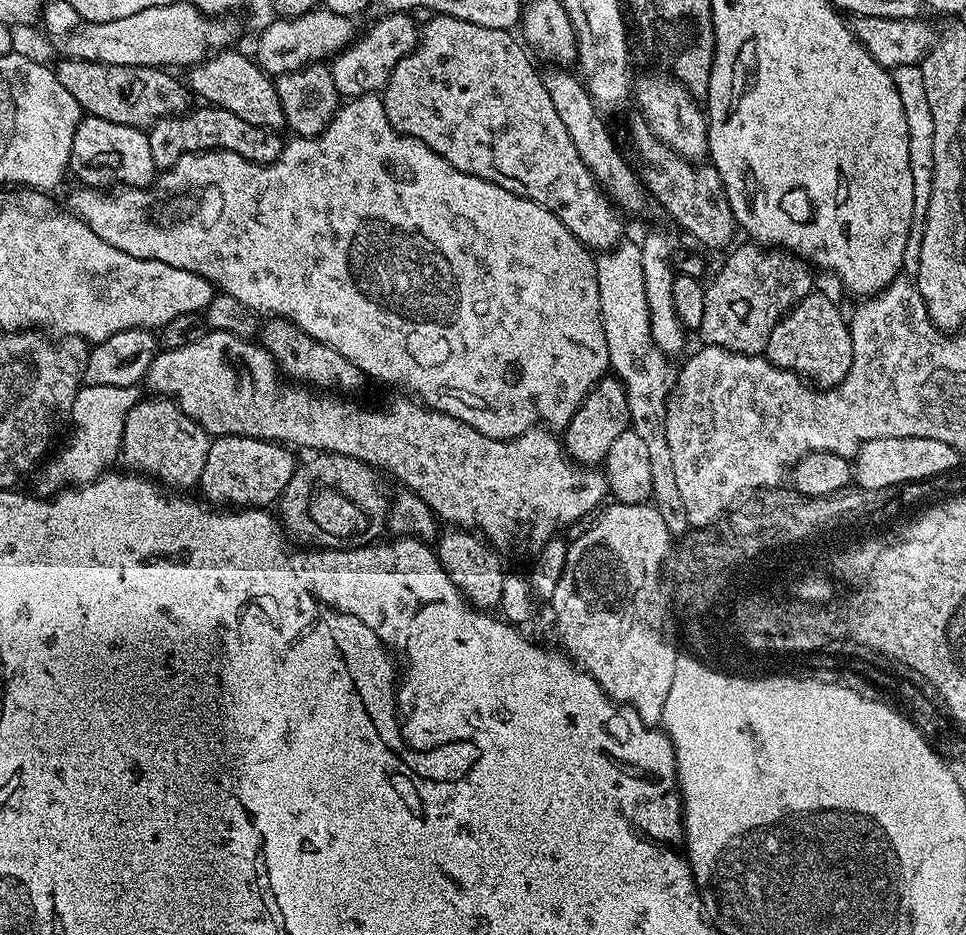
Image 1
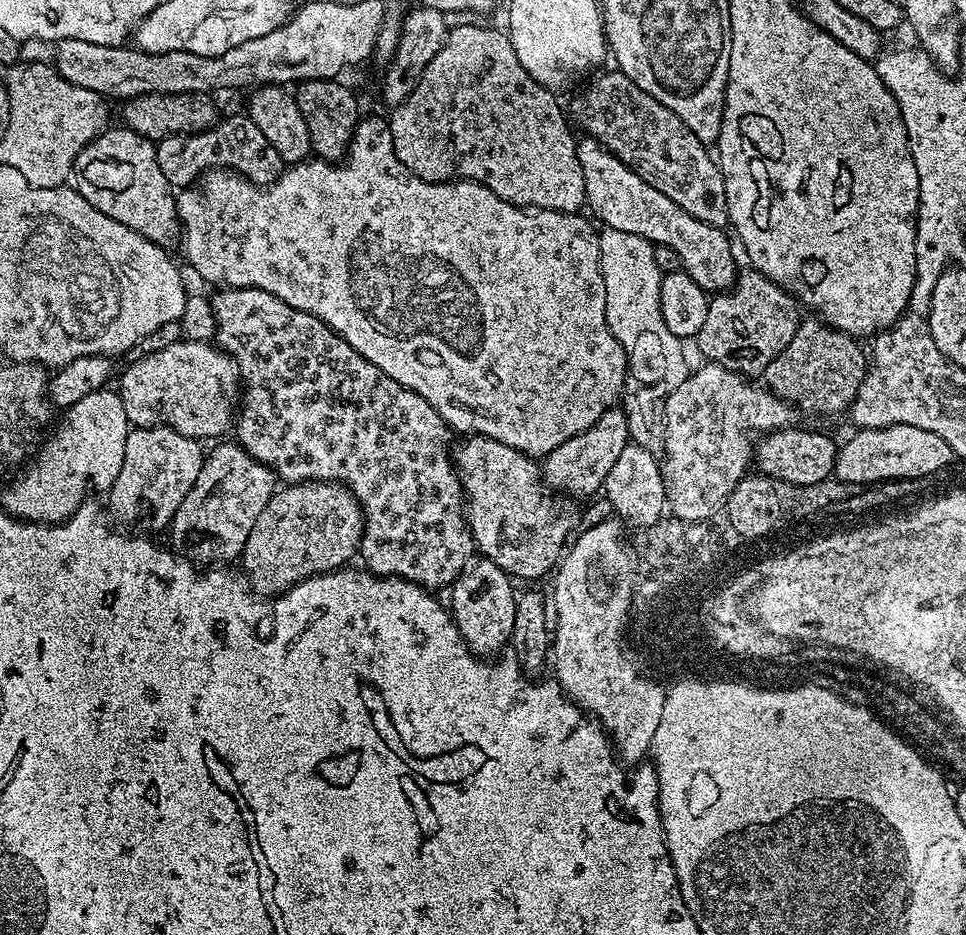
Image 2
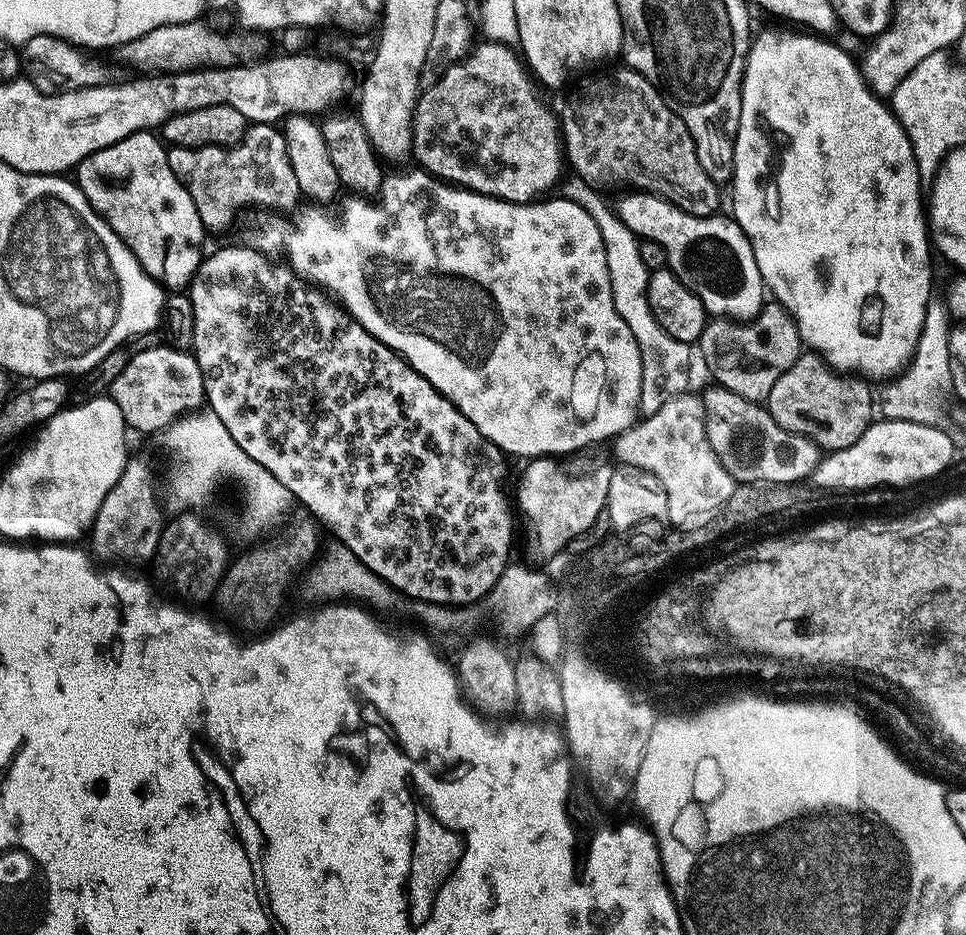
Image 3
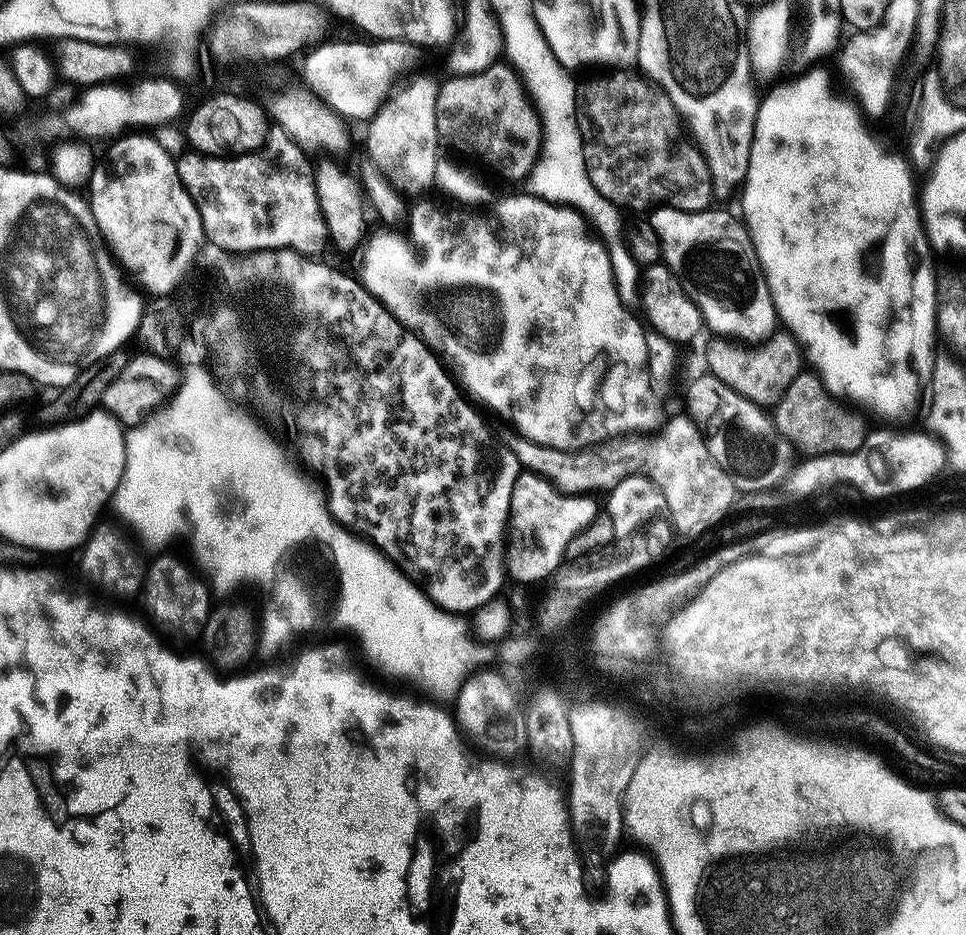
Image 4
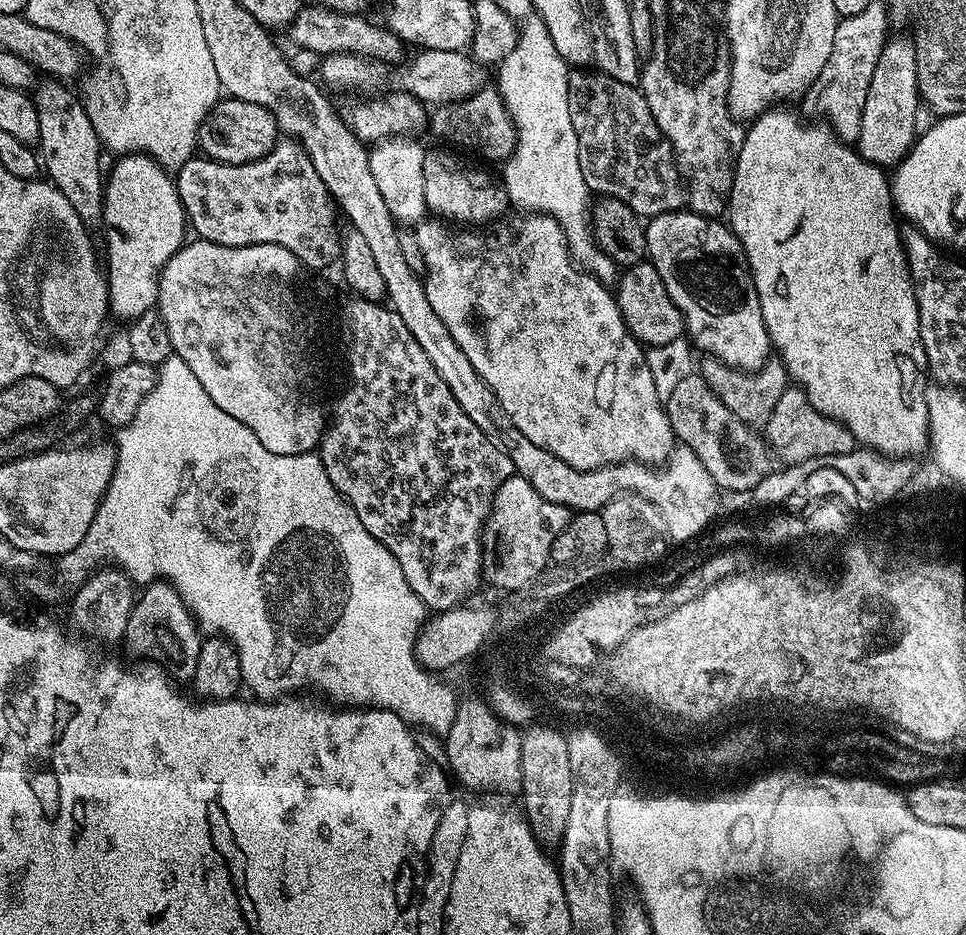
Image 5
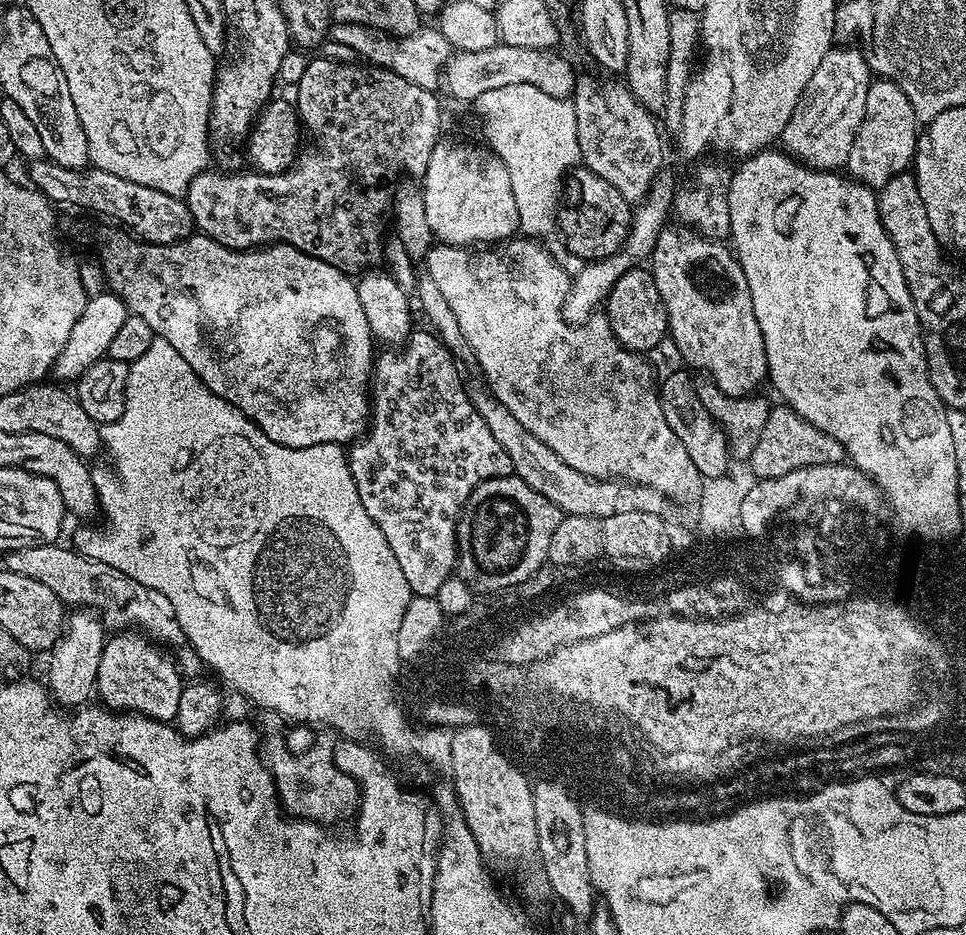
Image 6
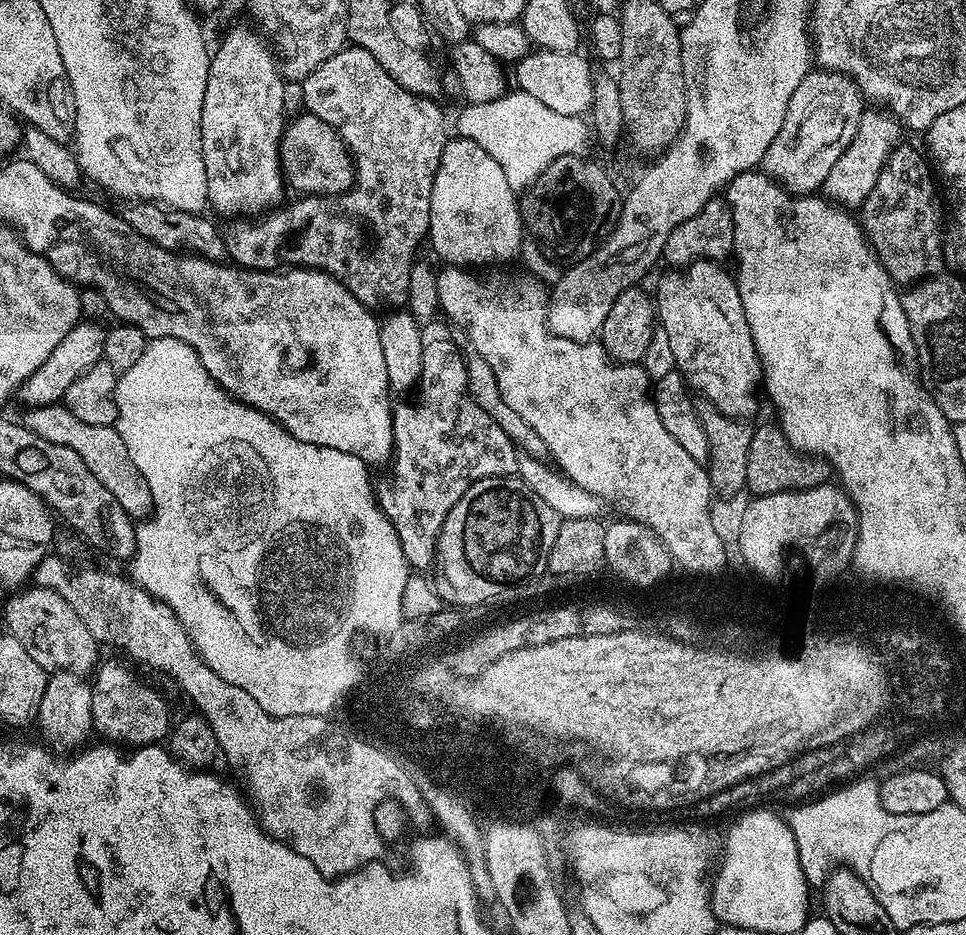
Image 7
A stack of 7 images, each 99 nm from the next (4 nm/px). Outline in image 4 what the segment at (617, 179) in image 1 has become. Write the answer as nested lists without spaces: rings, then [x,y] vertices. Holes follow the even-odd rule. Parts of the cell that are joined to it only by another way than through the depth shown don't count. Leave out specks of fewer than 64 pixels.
[[[657,206],[651,209],[649,216],[652,217],[649,218],[647,227],[660,244],[663,263],[667,264],[674,278],[678,278],[690,302],[698,306],[704,319],[704,328],[720,338],[759,342],[777,329],[776,307],[768,283],[764,280],[764,271],[760,268],[758,254],[754,250],[748,229],[737,217],[735,220],[730,213],[719,212],[718,208],[713,206],[706,212],[683,212],[677,208]]]

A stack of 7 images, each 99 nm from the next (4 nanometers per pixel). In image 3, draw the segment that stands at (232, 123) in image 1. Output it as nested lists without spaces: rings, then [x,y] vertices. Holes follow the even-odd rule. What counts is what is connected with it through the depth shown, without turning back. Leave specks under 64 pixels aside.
[[[252,124],[244,131],[244,137],[231,148],[209,144],[201,148],[169,147],[168,161],[170,170],[174,170],[178,182],[182,182],[182,186],[190,194],[194,210],[198,210],[198,218],[202,218],[205,229],[208,230],[226,227],[243,204],[257,204],[263,210],[295,209],[296,199],[301,199],[302,196],[298,178],[294,178],[294,166],[290,166],[290,158],[286,154],[284,133],[271,124]]]

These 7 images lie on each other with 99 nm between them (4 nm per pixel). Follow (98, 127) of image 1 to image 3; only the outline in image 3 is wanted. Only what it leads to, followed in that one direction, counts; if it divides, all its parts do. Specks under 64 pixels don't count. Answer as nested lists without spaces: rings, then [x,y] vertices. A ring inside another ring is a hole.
[[[155,131],[135,132],[122,138],[122,142],[114,142],[114,146],[90,154],[76,165],[74,180],[93,210],[111,226],[118,238],[122,238],[122,242],[126,242],[148,276],[163,282],[169,289],[172,287],[172,290],[179,289],[176,288],[179,284],[191,285],[192,276],[202,263],[200,247],[204,244],[206,229],[202,218],[198,218],[198,210],[194,210],[190,194],[182,182],[178,182],[174,170],[170,170],[168,148]]]

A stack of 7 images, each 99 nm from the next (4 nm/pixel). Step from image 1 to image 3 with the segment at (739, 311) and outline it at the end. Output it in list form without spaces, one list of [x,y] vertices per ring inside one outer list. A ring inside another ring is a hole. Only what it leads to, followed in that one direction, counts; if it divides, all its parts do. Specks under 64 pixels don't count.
[[[765,303],[752,320],[738,321],[712,318],[704,325],[698,341],[698,356],[704,359],[708,372],[721,388],[747,400],[767,401],[774,382],[794,366],[802,351],[796,321],[781,304]]]

